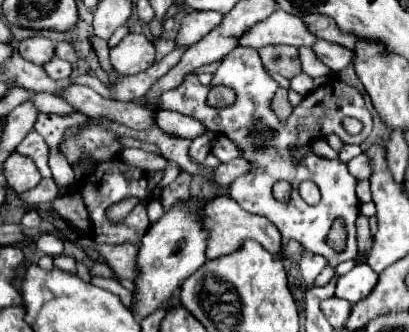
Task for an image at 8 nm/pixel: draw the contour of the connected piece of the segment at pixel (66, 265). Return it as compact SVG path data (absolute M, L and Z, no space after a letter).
M61 254L54 258L54 265L61 270L66 272L72 272L72 274L77 274L76 261L69 256Z

